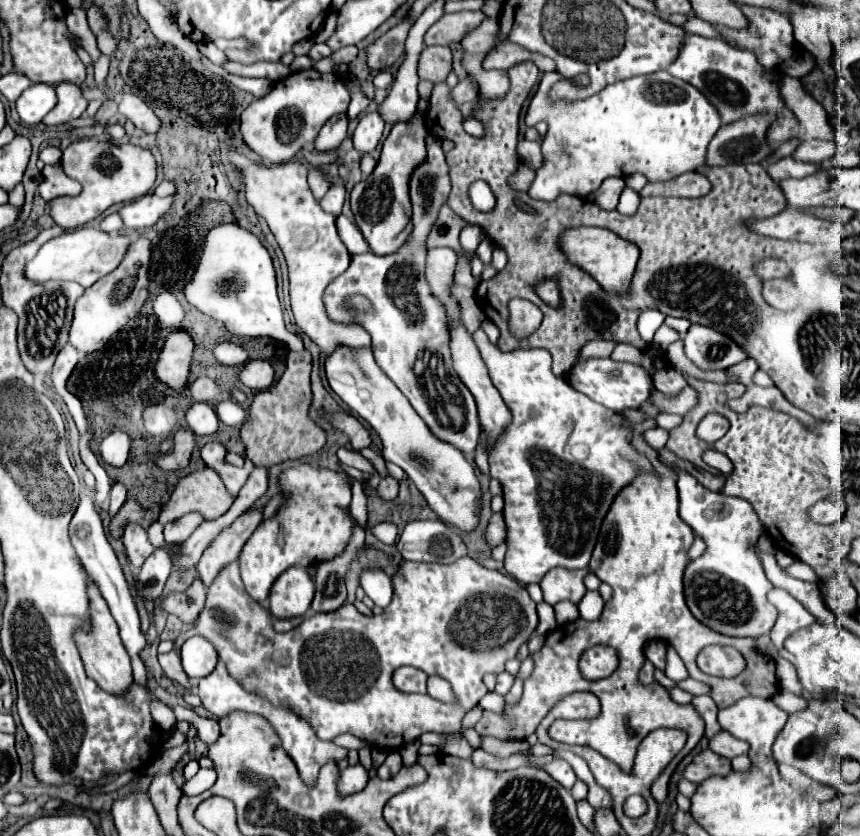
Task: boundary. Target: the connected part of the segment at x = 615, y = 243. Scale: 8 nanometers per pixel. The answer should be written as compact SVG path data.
M580 227L568 229L568 233L564 233L564 239L560 241L560 247L564 247L562 251L568 255L570 263L580 265L580 268L588 272L609 294L628 295L640 257L640 249L634 243L600 227Z

